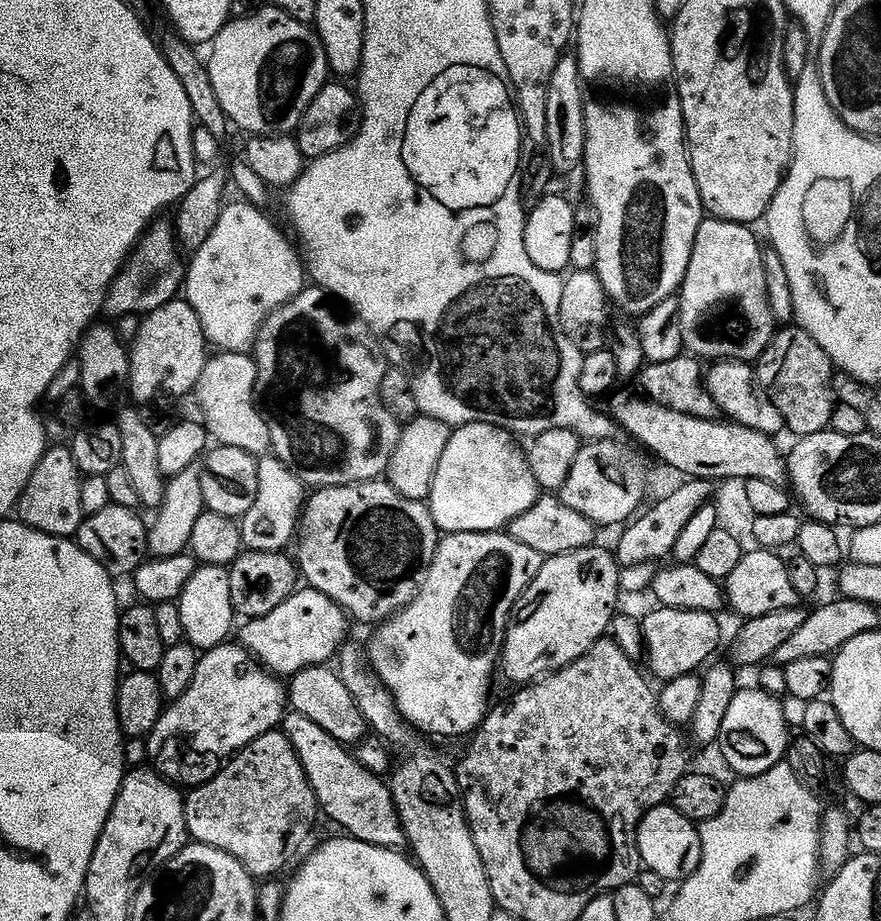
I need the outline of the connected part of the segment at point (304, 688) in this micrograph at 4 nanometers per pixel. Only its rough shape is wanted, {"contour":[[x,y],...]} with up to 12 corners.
{"contour":[[304,667],[286,686],[289,707],[340,744],[368,727],[339,673]]}

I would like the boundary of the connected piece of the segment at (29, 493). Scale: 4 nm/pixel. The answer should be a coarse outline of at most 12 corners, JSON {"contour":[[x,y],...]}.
{"contour":[[45,447],[15,519],[75,537],[82,473],[71,447]]}

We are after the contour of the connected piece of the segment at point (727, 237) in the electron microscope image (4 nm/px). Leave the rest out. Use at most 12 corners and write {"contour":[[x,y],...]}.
{"contour":[[704,218],[678,299],[701,357],[755,361],[777,331],[762,244]]}

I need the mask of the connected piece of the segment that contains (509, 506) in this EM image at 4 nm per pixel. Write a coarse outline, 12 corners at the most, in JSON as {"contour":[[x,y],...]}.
{"contour":[[487,418],[449,431],[426,501],[441,533],[494,532],[542,489]]}

